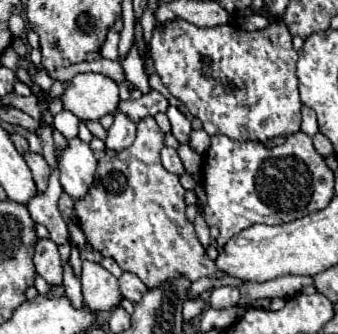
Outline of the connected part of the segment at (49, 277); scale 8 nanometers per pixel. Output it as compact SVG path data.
M38 239L36 253L34 253L36 271L48 281L48 285L56 285L62 281L62 265L58 247L52 239Z

